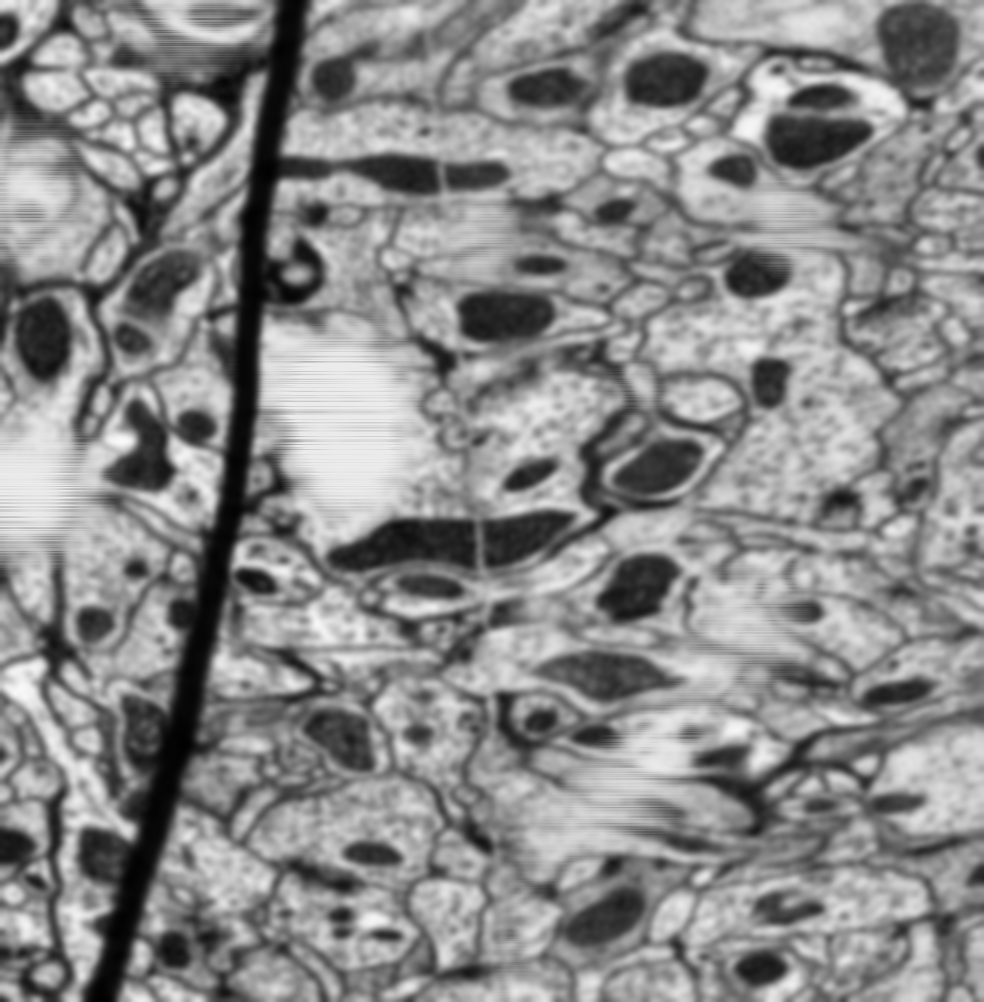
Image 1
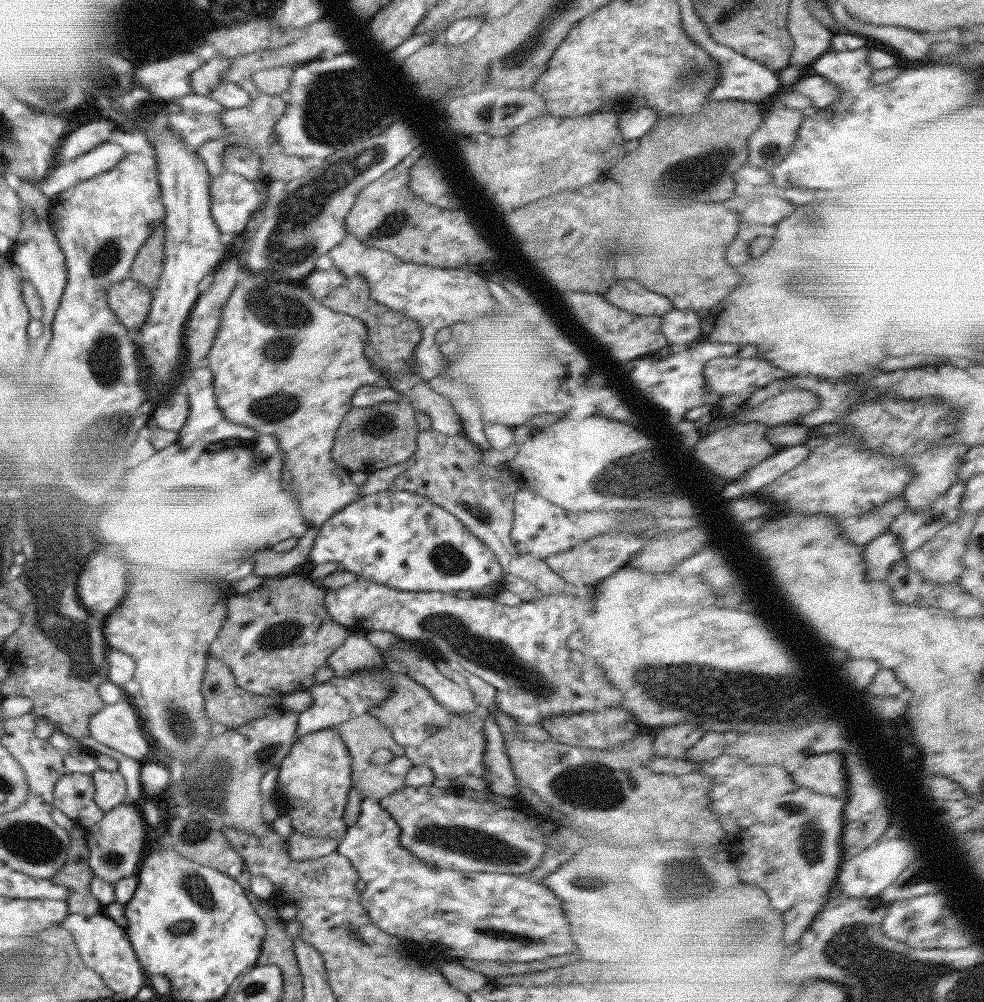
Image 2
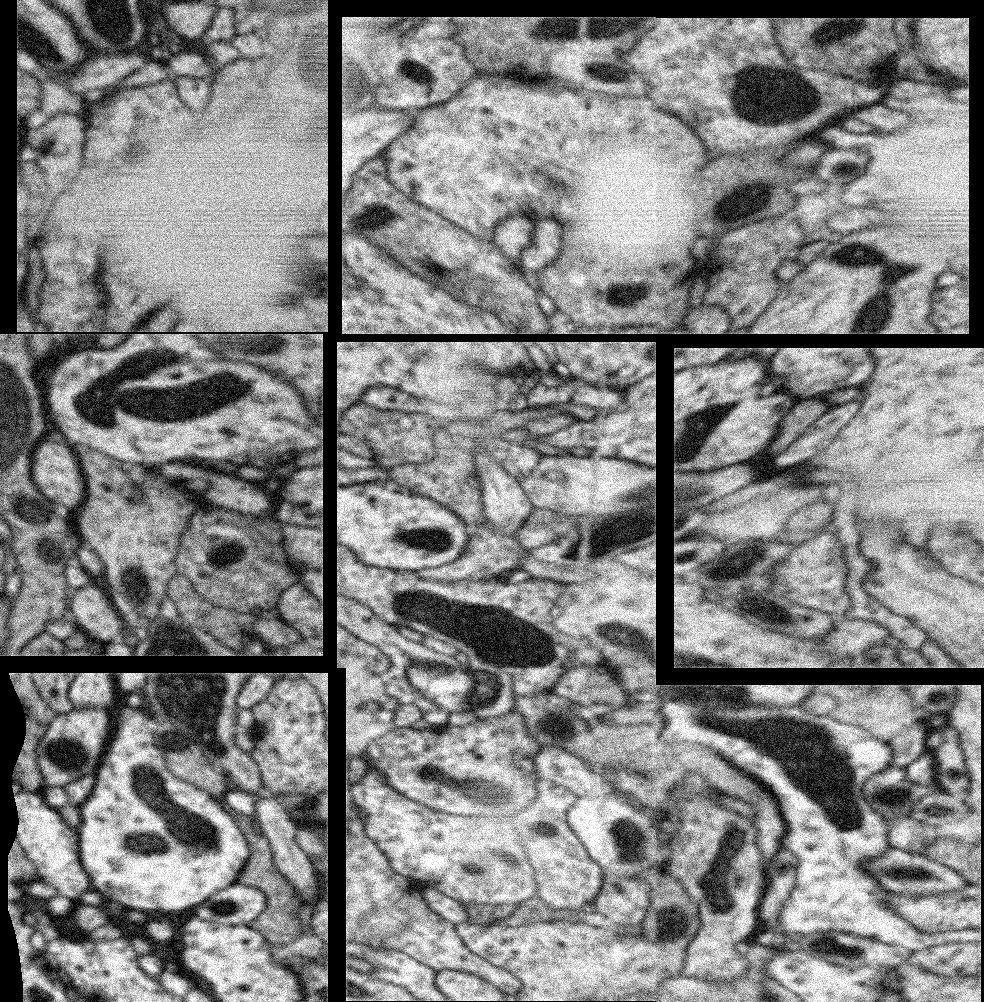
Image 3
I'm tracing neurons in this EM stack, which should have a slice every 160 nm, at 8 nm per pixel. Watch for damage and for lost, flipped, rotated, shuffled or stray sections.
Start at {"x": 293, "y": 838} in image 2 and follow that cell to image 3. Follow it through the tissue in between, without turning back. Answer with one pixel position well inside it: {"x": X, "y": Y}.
{"x": 270, "y": 814}

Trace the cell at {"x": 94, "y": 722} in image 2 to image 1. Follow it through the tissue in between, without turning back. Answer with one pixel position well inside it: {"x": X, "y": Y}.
{"x": 74, "y": 714}

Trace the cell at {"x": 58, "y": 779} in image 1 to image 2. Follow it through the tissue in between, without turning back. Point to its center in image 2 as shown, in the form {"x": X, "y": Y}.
{"x": 110, "y": 787}

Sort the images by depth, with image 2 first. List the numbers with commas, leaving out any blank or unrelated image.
2, 3, 1

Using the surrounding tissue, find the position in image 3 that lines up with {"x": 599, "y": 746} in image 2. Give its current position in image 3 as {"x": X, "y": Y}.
{"x": 576, "y": 686}

